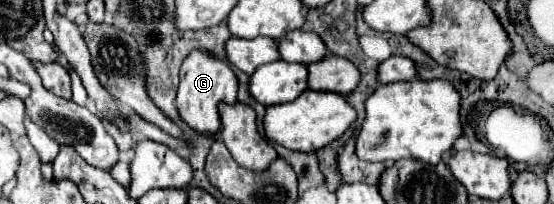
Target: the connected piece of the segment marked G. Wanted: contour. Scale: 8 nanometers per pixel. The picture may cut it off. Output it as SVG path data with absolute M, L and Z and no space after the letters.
M193 51L181 67L181 83L177 91L177 111L183 123L187 123L195 133L201 135L217 135L221 121L219 121L219 103L235 103L237 101L237 77L229 69L229 65L221 59L205 51Z

